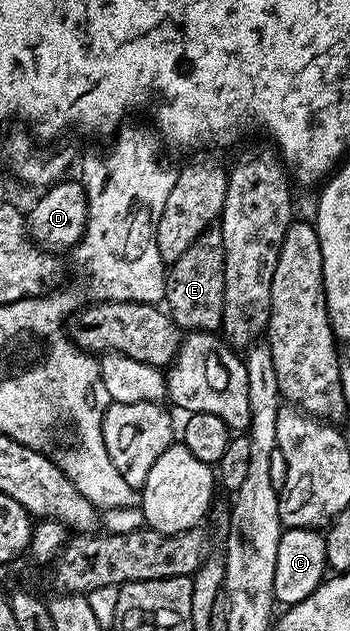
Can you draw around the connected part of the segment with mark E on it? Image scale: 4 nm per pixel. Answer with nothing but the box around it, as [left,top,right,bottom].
[165,227,225,333]

